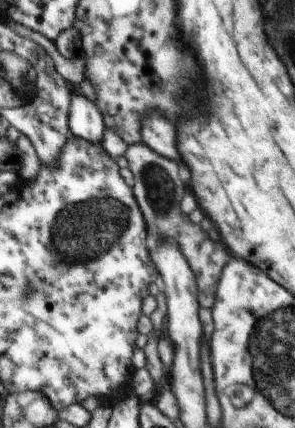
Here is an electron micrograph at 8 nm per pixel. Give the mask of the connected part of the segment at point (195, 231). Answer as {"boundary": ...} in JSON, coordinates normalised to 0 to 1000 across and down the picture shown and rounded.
{"boundary":[[[485,334],[434,341],[420,364],[454,409],[447,444],[478,486],[498,540],[539,561],[583,565],[614,584],[664,647],[671,706],[681,715],[719,717],[756,626],[776,617],[790,596],[776,596],[749,568],[729,568],[708,556],[708,547],[671,521],[668,505],[641,505],[614,493],[607,474],[627,456],[634,428],[607,416],[597,376],[542,364]]]}

